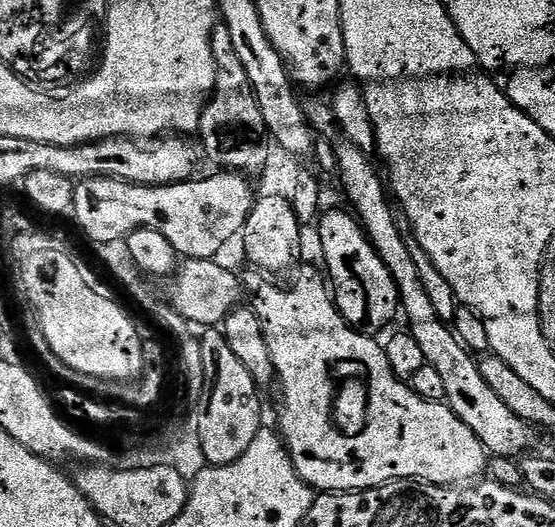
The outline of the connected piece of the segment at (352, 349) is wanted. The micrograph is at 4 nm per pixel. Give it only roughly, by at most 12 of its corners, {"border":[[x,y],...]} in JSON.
{"border":[[247,270],[276,427],[318,493],[466,485],[486,446],[327,280]]}

